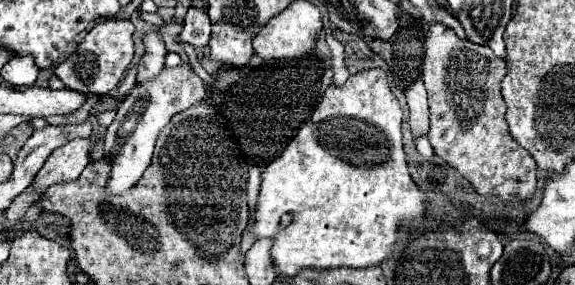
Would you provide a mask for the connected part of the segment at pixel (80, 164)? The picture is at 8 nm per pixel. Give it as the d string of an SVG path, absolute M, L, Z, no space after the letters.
M76 138L74 142L68 142L68 146L56 148L34 176L30 188L44 194L52 184L76 180L90 162L90 150L92 146L88 138Z

